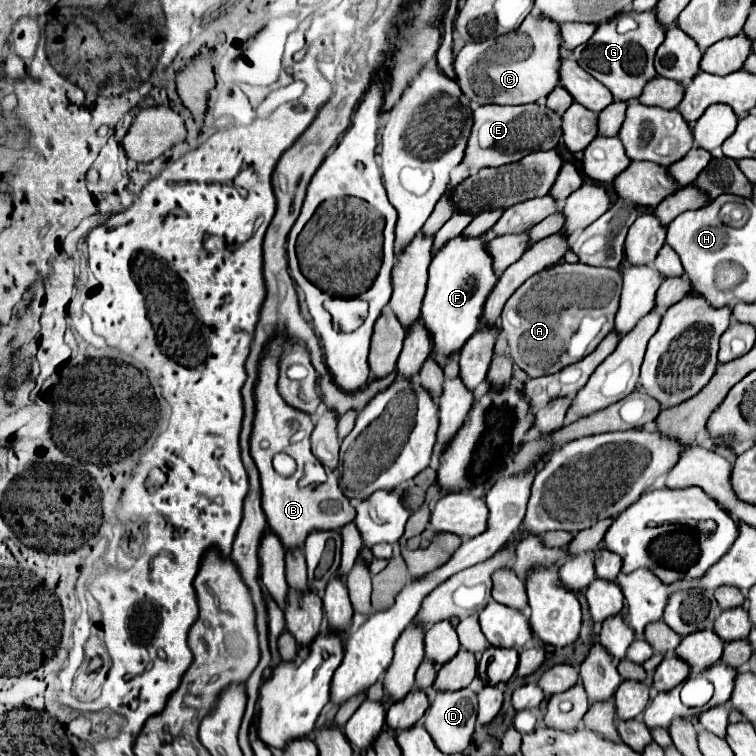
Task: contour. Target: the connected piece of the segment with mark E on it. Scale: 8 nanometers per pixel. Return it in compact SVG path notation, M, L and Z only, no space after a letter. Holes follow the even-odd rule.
M530 103L516 107L482 105L474 111L474 127L468 139L464 161L460 165L470 173L478 173L484 167L500 167L506 163L514 163L528 153L540 151L540 143L542 149L554 149L560 143L560 135L562 135L562 117L550 111L544 103ZM524 135L526 135L526 151L524 151Z

